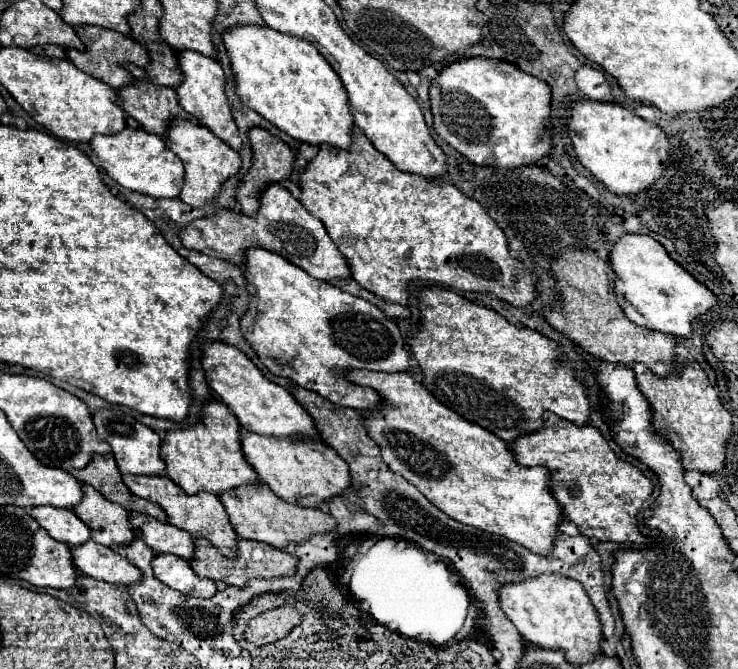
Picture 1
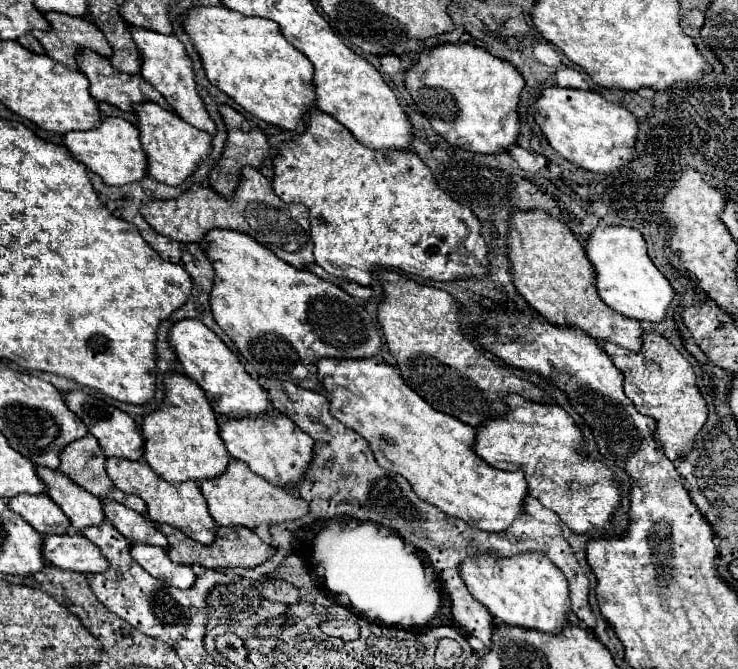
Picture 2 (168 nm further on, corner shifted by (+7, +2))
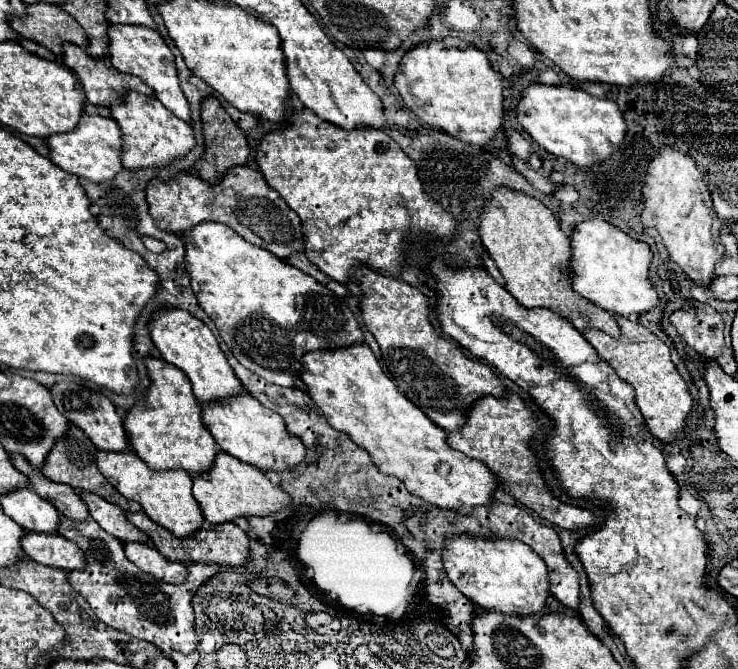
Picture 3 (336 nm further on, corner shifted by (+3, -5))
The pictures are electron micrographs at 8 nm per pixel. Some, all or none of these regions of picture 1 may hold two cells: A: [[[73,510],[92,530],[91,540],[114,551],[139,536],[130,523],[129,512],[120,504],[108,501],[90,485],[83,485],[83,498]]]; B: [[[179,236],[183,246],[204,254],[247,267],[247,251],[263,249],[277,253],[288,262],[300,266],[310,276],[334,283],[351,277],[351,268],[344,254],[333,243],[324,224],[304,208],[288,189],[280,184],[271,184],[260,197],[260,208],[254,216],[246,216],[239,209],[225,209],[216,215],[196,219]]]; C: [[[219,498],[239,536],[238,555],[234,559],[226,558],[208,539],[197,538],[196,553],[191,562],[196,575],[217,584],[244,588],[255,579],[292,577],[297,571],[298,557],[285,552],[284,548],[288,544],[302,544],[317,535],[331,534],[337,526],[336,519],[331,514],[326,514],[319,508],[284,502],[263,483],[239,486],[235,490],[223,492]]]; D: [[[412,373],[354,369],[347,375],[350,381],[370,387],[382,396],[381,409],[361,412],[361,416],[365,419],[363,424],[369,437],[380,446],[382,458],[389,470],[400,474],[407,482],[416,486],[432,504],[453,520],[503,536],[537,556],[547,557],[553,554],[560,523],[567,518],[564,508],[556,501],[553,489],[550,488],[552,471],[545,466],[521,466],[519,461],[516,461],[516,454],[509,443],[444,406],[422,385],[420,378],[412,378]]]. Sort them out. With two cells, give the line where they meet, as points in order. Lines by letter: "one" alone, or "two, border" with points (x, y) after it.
A: one
B: one
C: two, border (239, 539), (260, 541), (283, 550)
D: one

